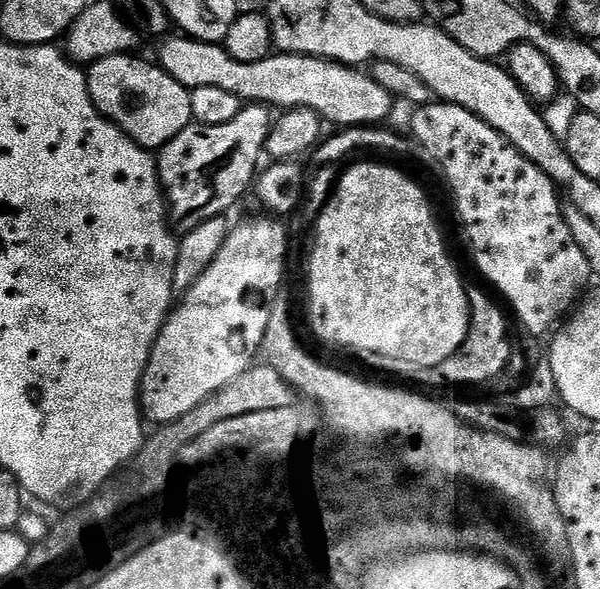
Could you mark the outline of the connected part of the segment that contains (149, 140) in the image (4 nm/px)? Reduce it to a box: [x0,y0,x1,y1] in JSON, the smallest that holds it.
[86,54,192,149]

